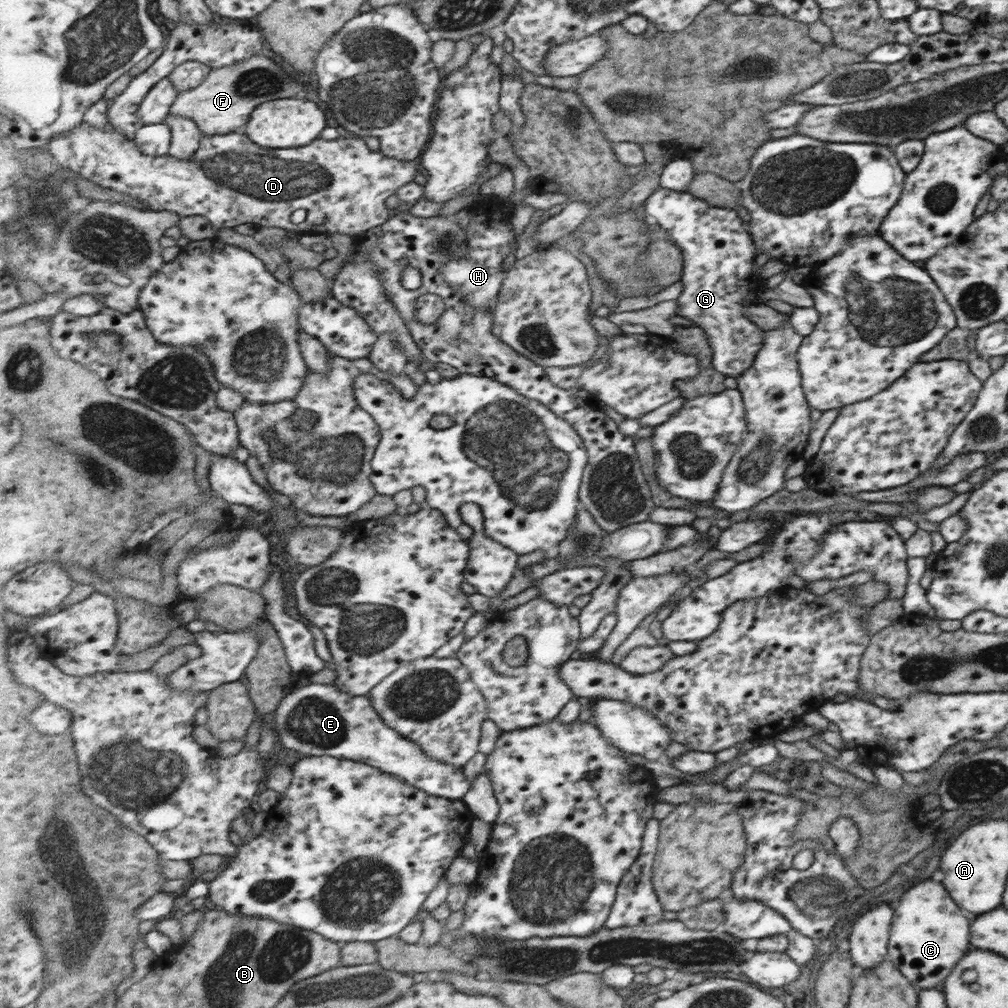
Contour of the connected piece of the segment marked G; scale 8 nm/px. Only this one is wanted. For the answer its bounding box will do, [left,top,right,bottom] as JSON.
[642,188,765,378]

